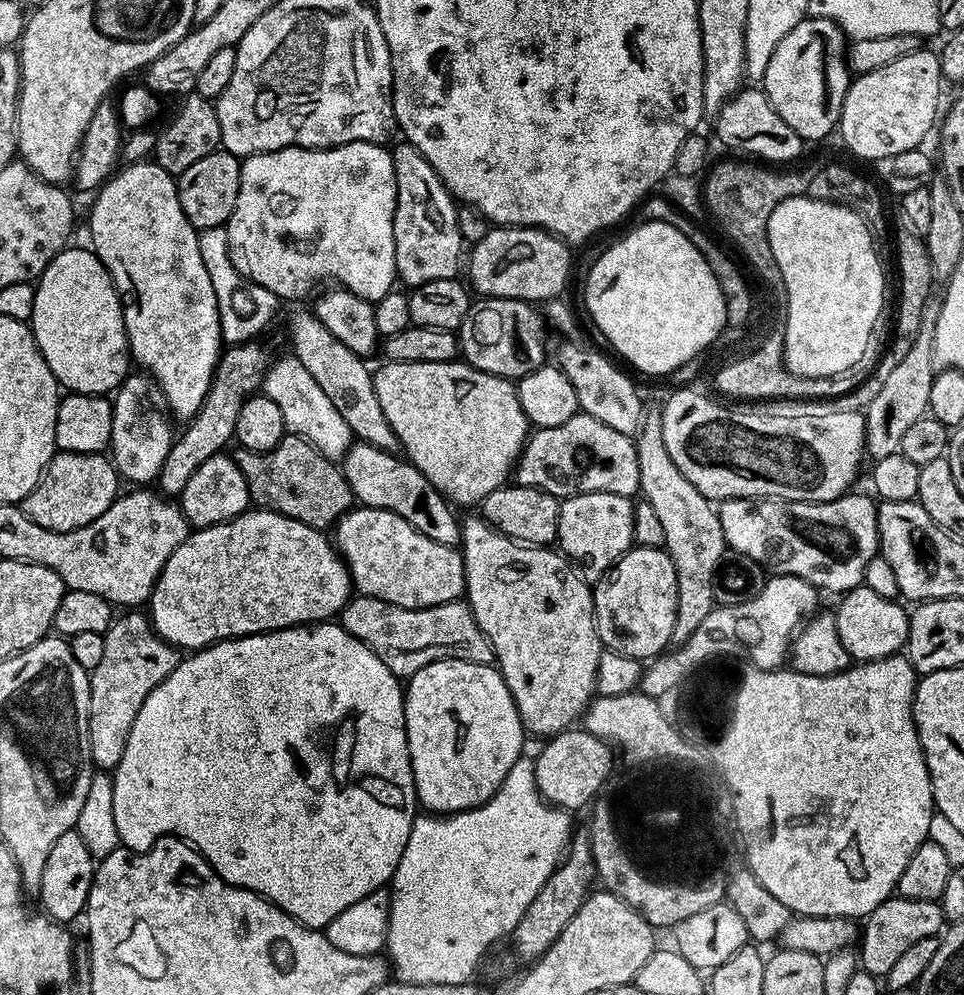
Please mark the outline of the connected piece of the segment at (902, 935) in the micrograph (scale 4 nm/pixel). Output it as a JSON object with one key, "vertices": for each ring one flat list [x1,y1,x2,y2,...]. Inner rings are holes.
{"vertices":[[899,894,881,902,863,921,858,936,858,964,877,978,887,977,890,966,921,938,939,937,945,927,944,912,935,900,915,900],[941,927,941,928,940,928]]}

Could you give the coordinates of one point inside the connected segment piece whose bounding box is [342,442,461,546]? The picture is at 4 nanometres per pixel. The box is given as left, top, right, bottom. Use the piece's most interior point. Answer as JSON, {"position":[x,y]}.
{"position":[378,479]}

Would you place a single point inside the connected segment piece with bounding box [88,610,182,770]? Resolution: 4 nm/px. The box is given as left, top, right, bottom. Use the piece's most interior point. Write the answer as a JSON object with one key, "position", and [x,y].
{"position":[136,659]}

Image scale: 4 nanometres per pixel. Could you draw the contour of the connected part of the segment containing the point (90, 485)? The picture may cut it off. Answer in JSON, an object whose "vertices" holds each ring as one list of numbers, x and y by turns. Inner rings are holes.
{"vertices":[[57,451,35,490,22,501,22,507,30,519,38,522,38,526,46,526,46,530,55,532,69,532,94,522,94,518,98,518,116,501,116,484,116,467,107,455]]}

